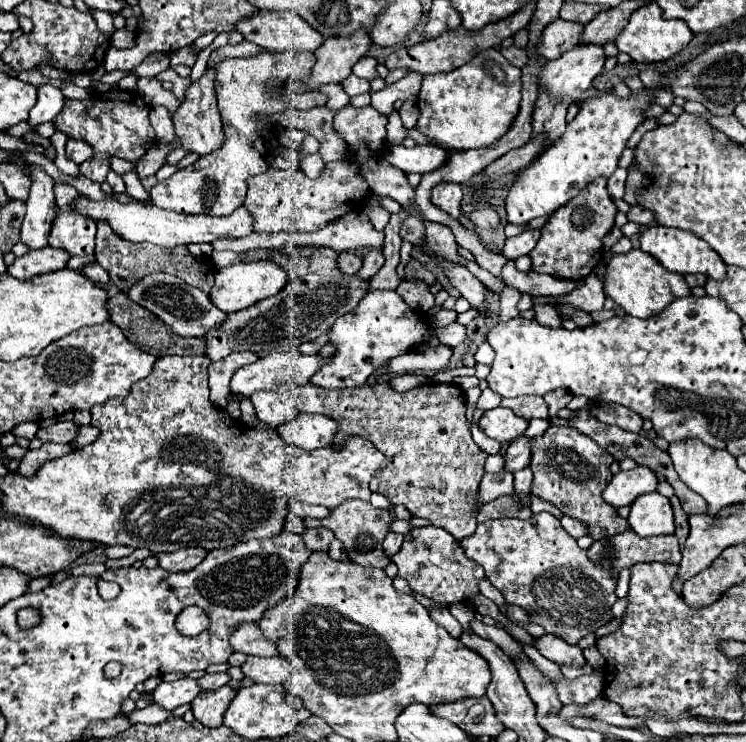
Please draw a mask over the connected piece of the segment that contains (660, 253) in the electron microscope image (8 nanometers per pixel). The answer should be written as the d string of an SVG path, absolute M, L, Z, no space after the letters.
M650 225L640 235L640 249L650 253L666 271L674 271L680 275L704 273L712 279L724 279L724 275L726 275L726 265L720 259L720 255L716 255L706 241L702 241L696 235L686 233L682 229L672 229L672 227L664 227L664 225Z

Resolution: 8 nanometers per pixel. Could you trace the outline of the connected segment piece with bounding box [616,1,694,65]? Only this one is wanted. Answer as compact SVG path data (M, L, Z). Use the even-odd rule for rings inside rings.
M650 1L632 13L630 23L624 27L624 31L616 39L616 47L618 47L618 51L628 53L632 57L632 61L648 65L648 63L666 61L666 59L674 57L676 53L680 53L692 41L692 35L694 33L690 31L690 27L684 21L662 19L660 7L654 1Z

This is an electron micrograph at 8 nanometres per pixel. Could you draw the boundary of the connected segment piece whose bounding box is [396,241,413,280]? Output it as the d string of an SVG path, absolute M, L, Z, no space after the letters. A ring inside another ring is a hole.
M402 241L402 247L400 249L400 263L396 269L396 272L398 274L398 277L403 280L405 278L404 274L404 268L408 261L410 261L410 252L412 250L413 246L407 242L407 241Z

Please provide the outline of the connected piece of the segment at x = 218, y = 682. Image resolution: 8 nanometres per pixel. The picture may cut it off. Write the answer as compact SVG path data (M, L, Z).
M206 673L204 677L198 679L198 685L208 691L208 689L218 689L218 687L222 687L222 685L226 685L228 681L230 681L228 673Z

